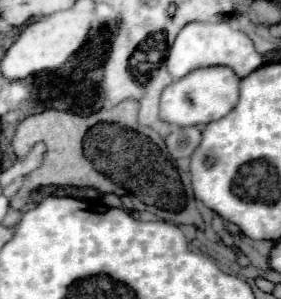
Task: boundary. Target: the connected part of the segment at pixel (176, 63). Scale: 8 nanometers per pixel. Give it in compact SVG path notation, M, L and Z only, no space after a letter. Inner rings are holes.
M225 21L187 23L179 31L173 47L169 49L165 65L167 65L173 79L181 79L189 71L193 71L197 67L209 67L209 65L227 65L227 67L233 67L233 71L239 77L247 77L251 71L255 71L257 67L263 65L263 55L257 53L257 49L253 47L253 41L245 33L231 29Z

